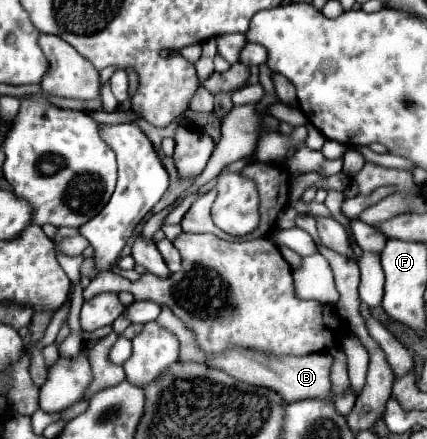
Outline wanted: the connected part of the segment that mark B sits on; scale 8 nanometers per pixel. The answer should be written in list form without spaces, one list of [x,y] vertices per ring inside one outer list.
[[[162,306],[160,316],[156,318],[156,322],[170,330],[172,334],[178,336],[180,340],[180,360],[184,362],[202,362],[220,370],[226,370],[230,376],[234,376],[240,382],[252,384],[252,386],[262,386],[268,388],[272,392],[276,392],[286,404],[298,402],[298,400],[310,400],[310,398],[322,398],[326,402],[330,402],[334,406],[334,410],[342,416],[350,414],[350,410],[354,408],[356,402],[356,394],[352,388],[346,388],[342,394],[334,392],[332,380],[330,380],[330,370],[332,370],[333,357],[329,353],[316,353],[303,357],[294,356],[266,356],[266,354],[254,354],[250,350],[228,350],[226,354],[220,356],[208,356],[202,354],[202,350],[198,350],[196,342],[194,342],[194,334],[190,334],[190,330],[186,330],[186,326],[182,326],[182,322],[178,322],[178,318],[172,314],[172,310],[168,306]]]

